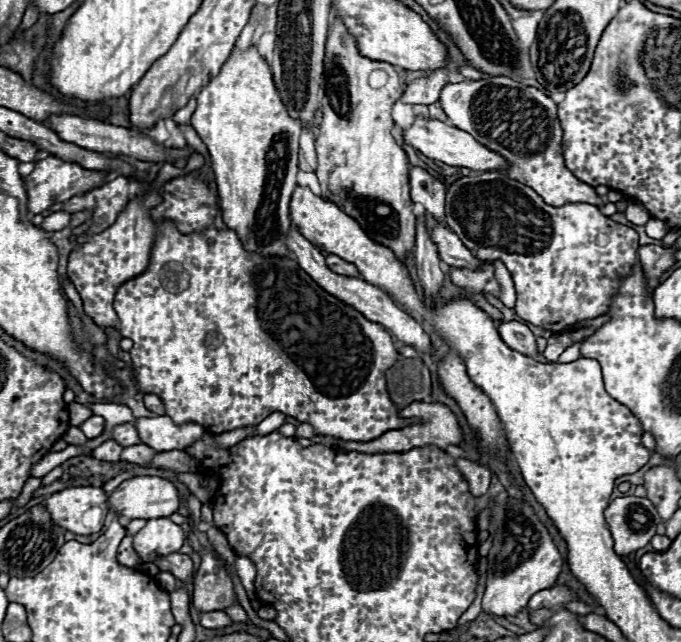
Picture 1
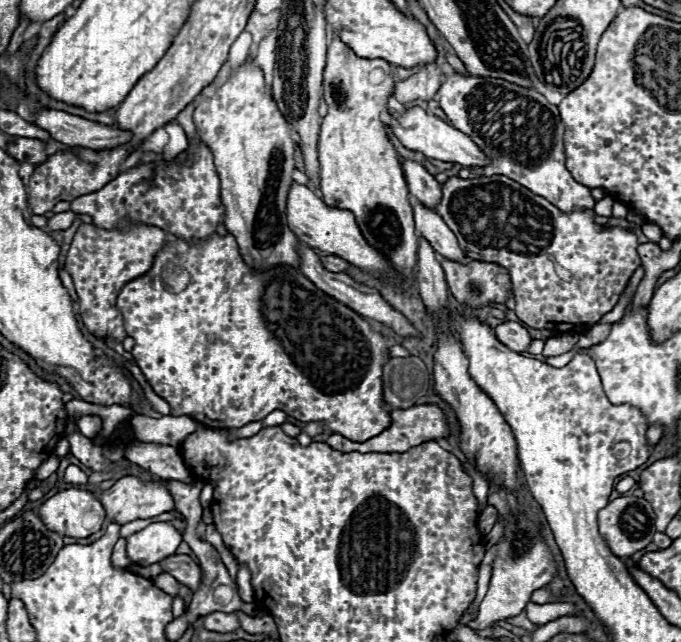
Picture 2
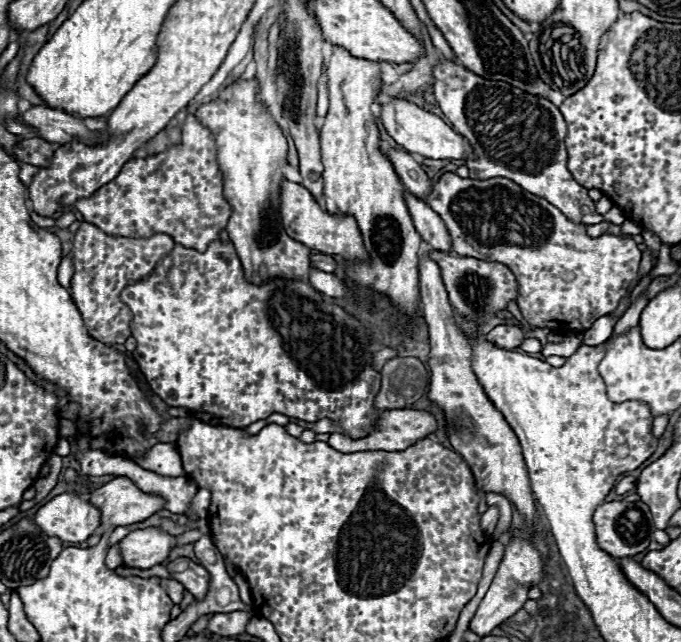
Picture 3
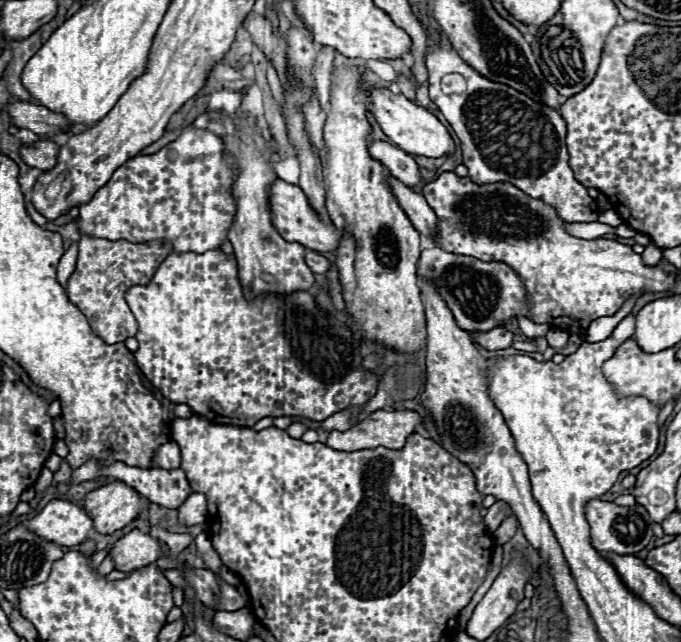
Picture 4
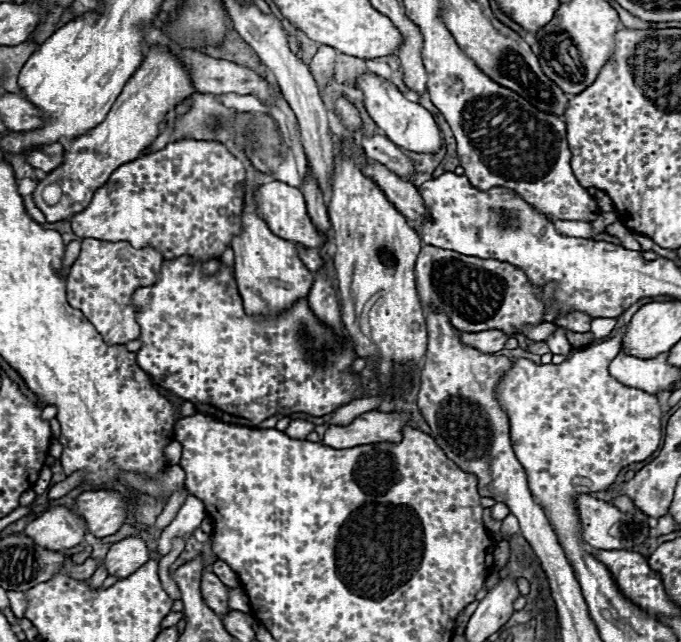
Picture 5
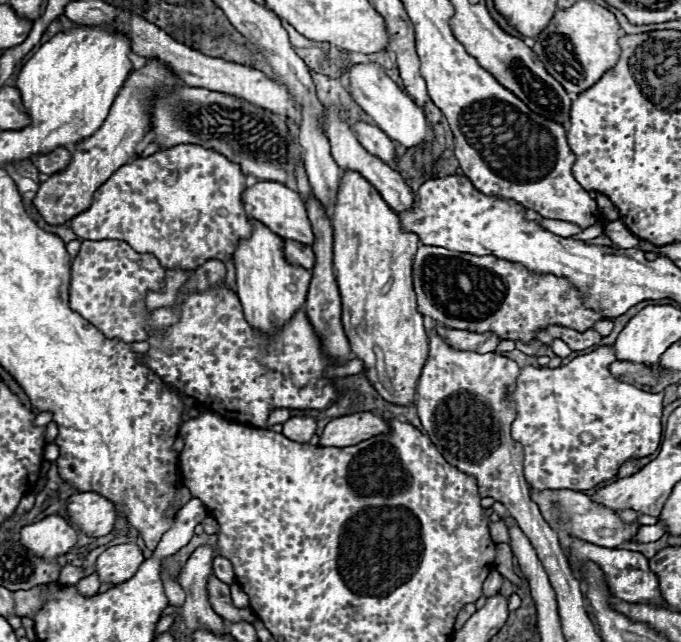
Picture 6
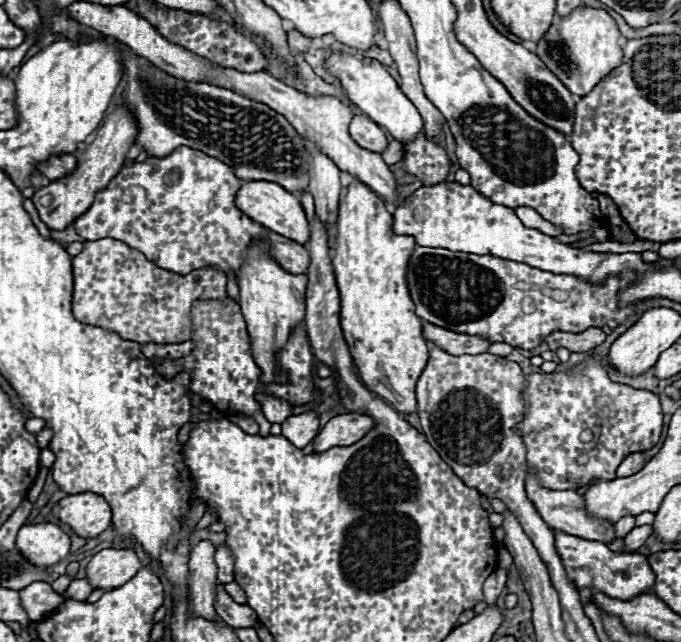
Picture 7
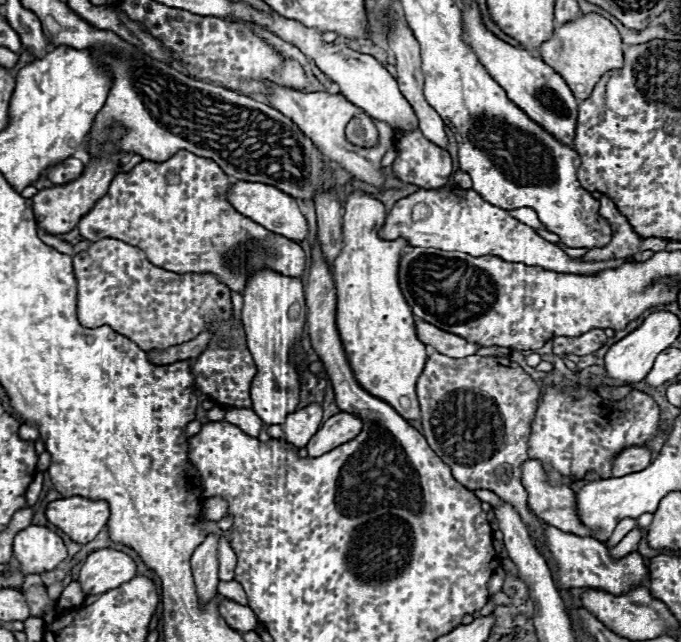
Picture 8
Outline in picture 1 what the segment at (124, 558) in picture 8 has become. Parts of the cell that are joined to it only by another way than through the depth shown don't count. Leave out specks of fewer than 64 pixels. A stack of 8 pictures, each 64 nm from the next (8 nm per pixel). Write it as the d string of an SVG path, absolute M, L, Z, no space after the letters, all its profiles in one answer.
M156 518L148 520L148 524L132 538L132 548L138 558L142 562L154 562L158 556L178 552L186 540L186 532L166 518Z

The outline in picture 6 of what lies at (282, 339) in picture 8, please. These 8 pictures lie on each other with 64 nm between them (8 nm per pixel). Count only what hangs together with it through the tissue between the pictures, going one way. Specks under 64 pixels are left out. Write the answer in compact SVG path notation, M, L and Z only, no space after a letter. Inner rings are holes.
M250 218L254 230L252 236L238 244L234 252L236 262L236 282L238 298L244 308L248 324L262 336L272 336L276 330L284 328L290 318L300 312L306 304L306 290L310 284L310 272L290 266L282 254L282 238L270 232L262 222ZM274 408L274 410L270 410L270 416L268 416L268 426L274 426L274 424L284 424L288 418L290 418L288 408Z

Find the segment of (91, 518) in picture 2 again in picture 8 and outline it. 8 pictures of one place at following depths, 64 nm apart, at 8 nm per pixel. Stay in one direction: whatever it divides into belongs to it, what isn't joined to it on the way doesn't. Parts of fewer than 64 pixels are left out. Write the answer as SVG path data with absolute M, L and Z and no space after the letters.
M28 526L20 530L14 538L12 554L22 574L54 570L68 556L62 538L46 526Z

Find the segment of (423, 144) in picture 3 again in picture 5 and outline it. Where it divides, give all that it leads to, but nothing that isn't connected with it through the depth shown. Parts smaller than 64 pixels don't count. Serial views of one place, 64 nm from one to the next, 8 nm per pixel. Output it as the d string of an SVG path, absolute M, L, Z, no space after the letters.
M366 72L356 78L356 88L364 96L364 106L370 114L370 118L378 124L378 128L382 128L382 132L396 146L400 146L404 150L412 150L412 152L430 152L430 154L442 146L442 134L440 134L432 114L426 108L422 108L420 104L404 98L404 94L392 82L384 80L382 76L376 76L372 72Z

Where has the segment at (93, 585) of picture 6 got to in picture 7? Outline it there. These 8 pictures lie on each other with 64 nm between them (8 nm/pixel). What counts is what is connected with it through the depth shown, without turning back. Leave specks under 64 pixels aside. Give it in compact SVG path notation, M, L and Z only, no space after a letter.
M72 580L66 594L62 594L64 598L72 598L72 600L86 600L90 594L92 594L92 586L86 582L86 580Z

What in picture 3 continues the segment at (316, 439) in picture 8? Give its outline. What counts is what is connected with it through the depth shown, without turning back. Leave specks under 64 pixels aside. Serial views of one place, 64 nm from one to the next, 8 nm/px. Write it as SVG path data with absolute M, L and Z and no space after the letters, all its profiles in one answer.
M384 410L378 414L378 420L374 424L374 430L366 434L364 438L350 438L346 434L334 432L330 434L328 444L344 454L350 452L366 452L366 450L386 450L386 452L396 452L396 450L406 450L410 444L418 442L418 438L424 438L426 434L432 434L436 430L436 418L430 412L424 410Z

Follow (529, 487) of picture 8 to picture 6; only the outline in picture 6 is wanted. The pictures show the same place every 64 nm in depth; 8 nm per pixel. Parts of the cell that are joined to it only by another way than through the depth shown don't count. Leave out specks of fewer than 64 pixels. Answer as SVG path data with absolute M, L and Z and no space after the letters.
M530 488L530 496L538 504L538 508L540 508L542 516L546 518L546 522L554 530L564 530L570 536L582 538L586 542L594 542L596 546L616 548L622 542L630 542L630 538L634 536L634 530L638 530L638 526L640 526L636 522L632 526L622 524L618 514L614 514L612 510L606 510L606 508L594 504L582 492L574 492L574 490L542 490L542 492L538 492L538 490Z

